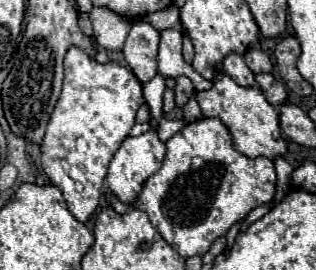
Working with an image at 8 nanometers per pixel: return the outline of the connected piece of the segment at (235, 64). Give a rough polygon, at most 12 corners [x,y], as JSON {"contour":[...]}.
{"contour":[[229,54],[223,70],[239,86],[255,86],[255,74],[243,56]]}

